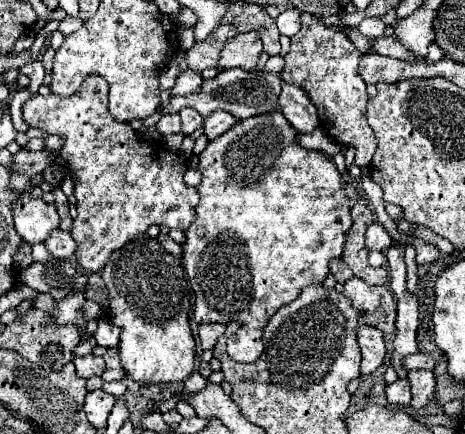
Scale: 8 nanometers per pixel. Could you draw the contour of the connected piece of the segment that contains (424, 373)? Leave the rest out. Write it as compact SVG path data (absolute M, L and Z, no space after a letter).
M410 370L408 380L410 380L410 386L412 386L410 406L418 410L434 398L434 388L436 388L434 374L430 370Z

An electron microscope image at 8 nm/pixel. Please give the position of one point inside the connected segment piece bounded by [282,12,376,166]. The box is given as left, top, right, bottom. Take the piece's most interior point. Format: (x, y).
(321, 59)

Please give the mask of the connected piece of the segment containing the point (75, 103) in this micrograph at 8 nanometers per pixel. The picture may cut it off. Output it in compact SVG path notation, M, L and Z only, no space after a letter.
M88 76L82 84L82 88L66 98L60 98L56 94L50 96L34 96L30 98L24 108L24 120L30 126L42 128L48 134L58 134L66 140L66 144L62 146L62 154L56 158L56 164L60 166L62 174L74 174L76 176L76 208L78 208L78 216L72 222L70 234L76 240L78 248L76 248L76 260L78 264L88 270L88 272L98 272L104 268L104 264L108 262L108 256L122 248L130 238L134 238L136 234L142 234L148 230L148 226L158 224L158 226L168 226L168 228L180 228L186 230L196 212L196 204L198 204L198 190L190 188L184 184L182 176L186 172L186 160L184 156L180 156L178 152L172 152L166 146L158 146L156 148L148 142L138 140L136 132L126 124L126 122L116 122L106 106L106 98L108 98L108 84L104 78L100 76Z

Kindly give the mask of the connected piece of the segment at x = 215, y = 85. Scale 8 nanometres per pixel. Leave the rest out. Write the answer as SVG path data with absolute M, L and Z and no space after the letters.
M240 68L234 70L222 70L218 72L218 76L204 80L200 90L194 94L186 94L186 96L172 96L168 108L158 108L160 114L178 114L182 108L192 106L194 110L198 110L204 118L210 116L214 110L224 110L230 112L234 118L244 120L256 114L264 114L270 110L278 108L278 94L280 94L280 76L276 74L264 74L264 72L246 72Z

